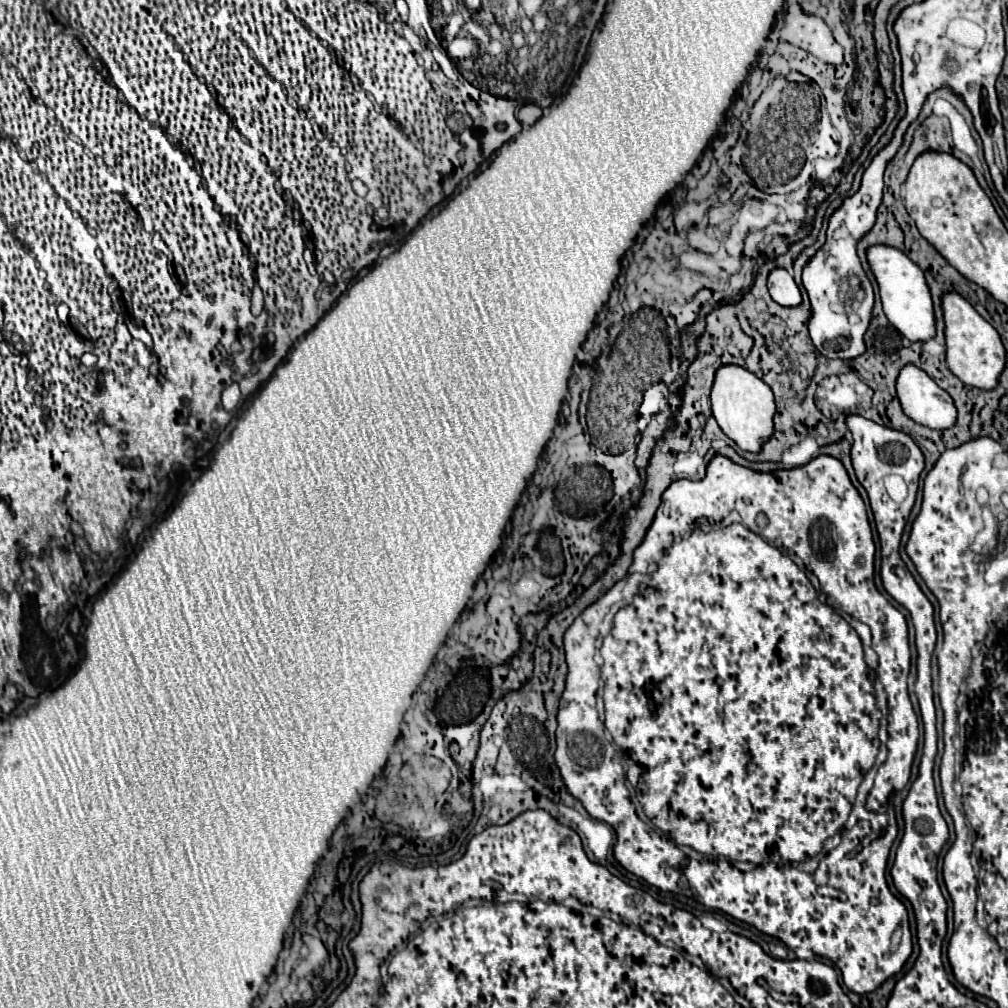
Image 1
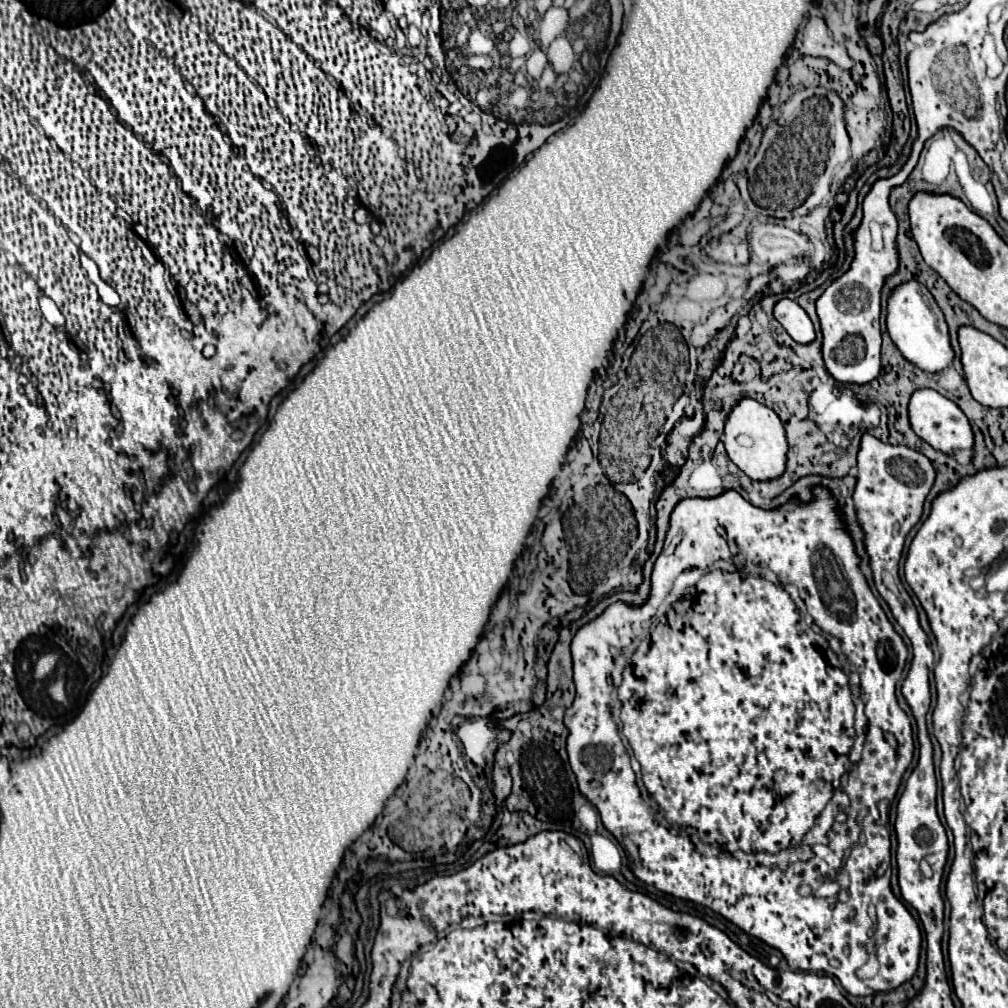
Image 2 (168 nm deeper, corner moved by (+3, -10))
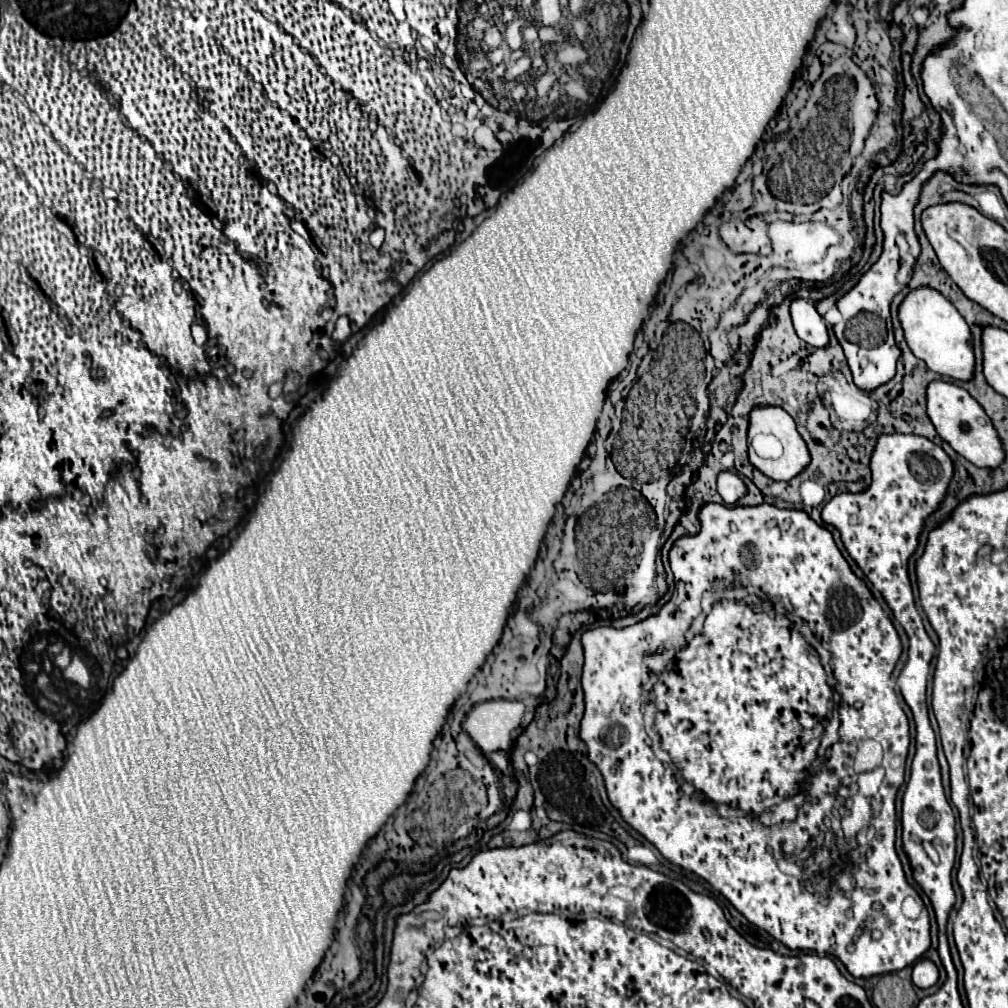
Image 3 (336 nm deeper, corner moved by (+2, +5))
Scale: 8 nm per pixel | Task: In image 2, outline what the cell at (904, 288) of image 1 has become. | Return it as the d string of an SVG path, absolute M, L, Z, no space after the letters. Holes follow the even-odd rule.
M905 282L901 284L889 298L889 308L887 308L887 330L899 352L907 362L913 366L937 374L943 368L951 366L955 352L951 348L951 338L949 338L949 326L945 322L945 316L941 308L937 306L935 298L931 292L919 284L919 282Z

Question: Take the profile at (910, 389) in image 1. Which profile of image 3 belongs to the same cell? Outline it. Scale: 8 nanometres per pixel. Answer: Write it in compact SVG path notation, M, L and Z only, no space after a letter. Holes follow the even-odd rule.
M932 381L926 389L926 413L938 435L964 459L978 467L998 467L1004 461L1004 451L990 417L976 403L976 399L956 383Z

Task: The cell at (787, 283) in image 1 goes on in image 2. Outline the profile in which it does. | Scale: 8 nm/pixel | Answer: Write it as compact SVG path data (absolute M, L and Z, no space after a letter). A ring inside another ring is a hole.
M783 298L775 304L775 318L787 330L787 334L799 344L811 344L815 340L815 328L807 312L789 298Z

